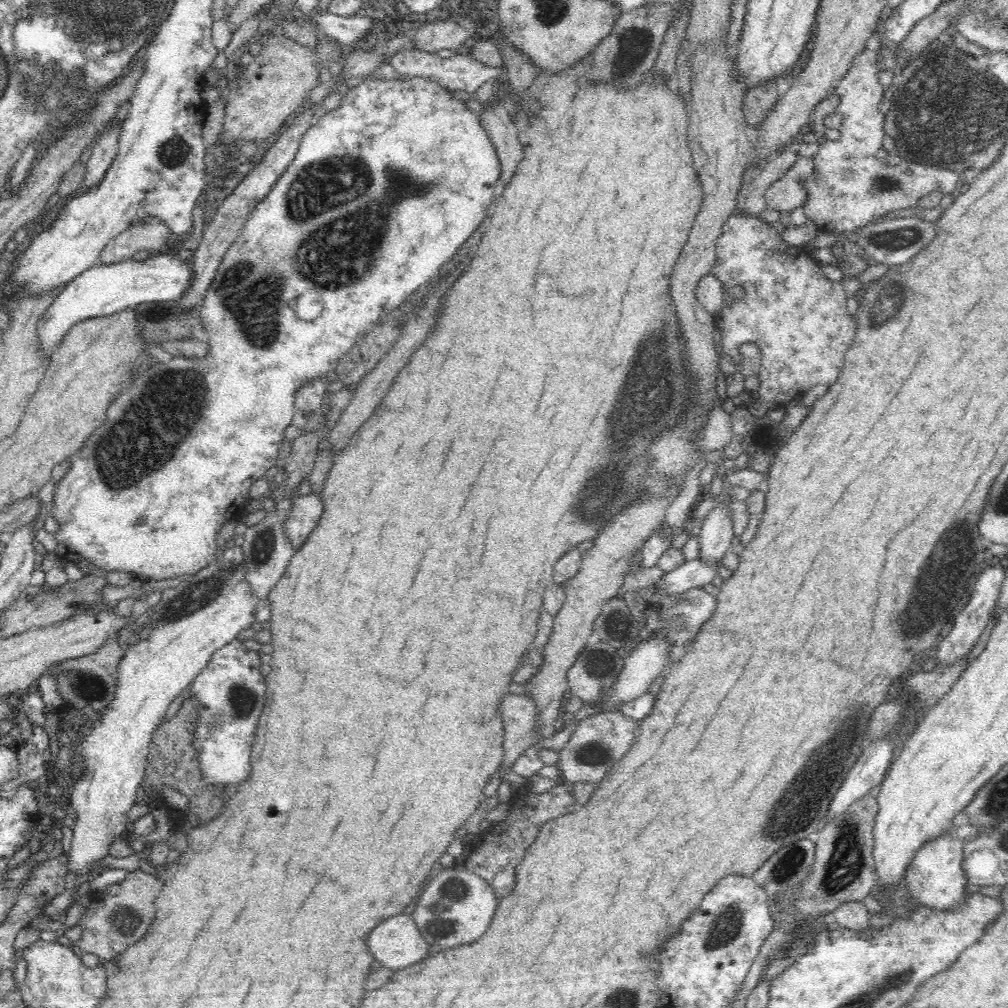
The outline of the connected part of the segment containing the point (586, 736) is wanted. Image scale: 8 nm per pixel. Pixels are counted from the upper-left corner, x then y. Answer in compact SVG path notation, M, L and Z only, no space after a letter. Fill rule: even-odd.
M621 711L596 713L580 720L575 724L575 731L569 741L559 750L556 763L559 774L568 782L594 783L602 782L608 771L624 758L626 752L632 748L638 734L640 720L626 718Z

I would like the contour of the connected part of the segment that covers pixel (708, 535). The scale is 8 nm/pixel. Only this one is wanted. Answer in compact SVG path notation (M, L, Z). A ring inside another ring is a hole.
M728 497L728 500L718 503L700 522L699 558L708 564L722 562L730 548L730 542L734 540L733 522L729 511L732 501L734 500Z

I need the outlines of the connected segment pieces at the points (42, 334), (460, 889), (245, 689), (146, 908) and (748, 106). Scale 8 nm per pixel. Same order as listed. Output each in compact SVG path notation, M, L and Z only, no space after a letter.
M170 249L150 255L144 261L130 258L111 265L96 264L70 281L38 320L37 332L43 356L50 362L52 354L58 352L64 336L79 322L110 316L146 302L177 301L189 287L190 281L190 264L175 257L175 250Z
M460 866L442 870L426 886L426 890L418 895L419 899L411 917L420 929L424 941L428 945L437 945L443 949L471 944L484 936L500 900L486 881Z
M240 639L219 648L188 687L198 699L198 720L192 746L198 751L202 780L229 794L250 776L252 746L260 714L266 704L267 686L260 673L259 651L247 649Z
M139 870L128 873L125 880L110 884L100 893L91 892L90 905L79 922L82 934L77 945L82 953L96 955L100 960L98 964L104 965L142 940L154 922L155 900L162 888L163 884L156 876Z
M776 79L747 87L743 98L747 125L756 130L760 126L760 121L763 121L765 114L776 104L778 99Z

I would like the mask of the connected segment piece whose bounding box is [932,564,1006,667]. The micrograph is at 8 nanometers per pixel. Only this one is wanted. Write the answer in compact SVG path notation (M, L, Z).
M1002 564L1002 566L990 566L990 568L986 568L984 572L980 573L976 584L974 584L970 601L966 604L964 610L955 614L945 635L933 650L932 655L934 655L937 662L936 667L954 664L954 662L958 662L960 658L967 656L973 649L976 642L978 642L978 638L980 638L980 635L984 632L984 628L986 628L986 625L990 622L990 612L997 606L998 596L1000 596L1000 588L1002 588L1004 578L1006 578L1004 564Z

